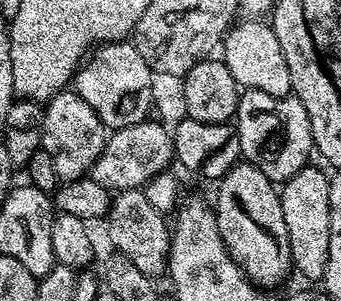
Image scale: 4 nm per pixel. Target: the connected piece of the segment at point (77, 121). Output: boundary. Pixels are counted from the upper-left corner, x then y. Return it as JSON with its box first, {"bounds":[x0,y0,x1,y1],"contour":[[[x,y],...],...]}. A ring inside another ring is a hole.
{"bounds":[42,90,109,181],"contour":[[[64,90],[46,101],[43,109],[42,151],[53,158],[60,181],[81,180],[90,173],[101,150],[105,150],[109,130],[97,118],[93,106],[85,102],[74,90]]]}

